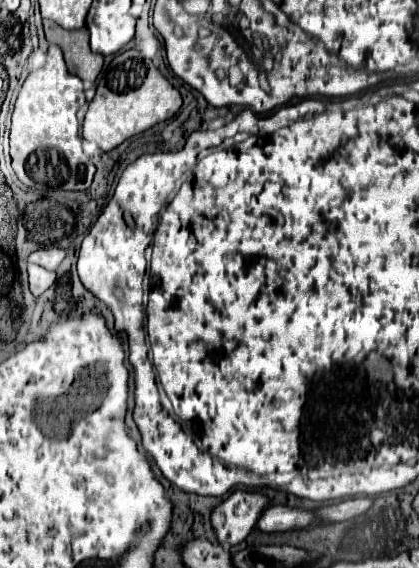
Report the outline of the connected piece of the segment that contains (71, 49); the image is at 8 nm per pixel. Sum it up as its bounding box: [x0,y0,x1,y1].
[43,21,103,81]

